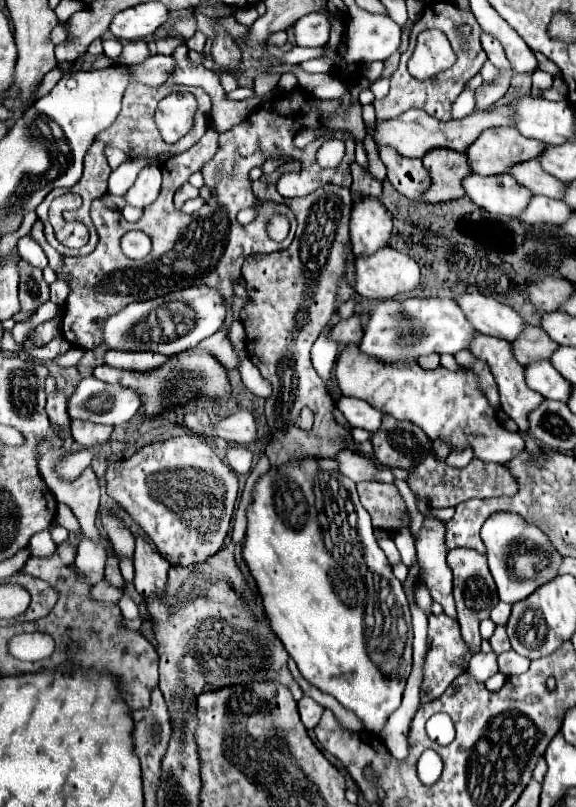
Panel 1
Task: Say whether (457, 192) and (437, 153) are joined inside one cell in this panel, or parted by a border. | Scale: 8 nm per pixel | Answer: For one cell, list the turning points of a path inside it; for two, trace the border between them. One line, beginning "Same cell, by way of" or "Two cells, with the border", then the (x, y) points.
Same cell, by way of (446, 174)

